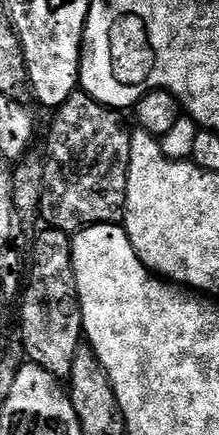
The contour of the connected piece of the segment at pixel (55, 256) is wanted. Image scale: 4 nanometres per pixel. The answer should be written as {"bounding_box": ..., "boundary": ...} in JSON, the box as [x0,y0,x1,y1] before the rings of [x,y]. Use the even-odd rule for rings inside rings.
{"bounding_box":[20,90,132,378],"boundary":[[[81,90],[74,91],[68,102],[57,109],[53,116],[50,145],[46,148],[42,170],[40,216],[59,230],[44,231],[36,242],[37,254],[45,257],[31,265],[20,296],[20,337],[25,359],[29,363],[39,364],[55,378],[66,378],[84,340],[82,307],[78,305],[78,293],[74,287],[70,262],[72,242],[68,234],[95,226],[114,226],[110,224],[123,219],[132,132],[126,129],[121,111],[97,104],[87,92]]]}

